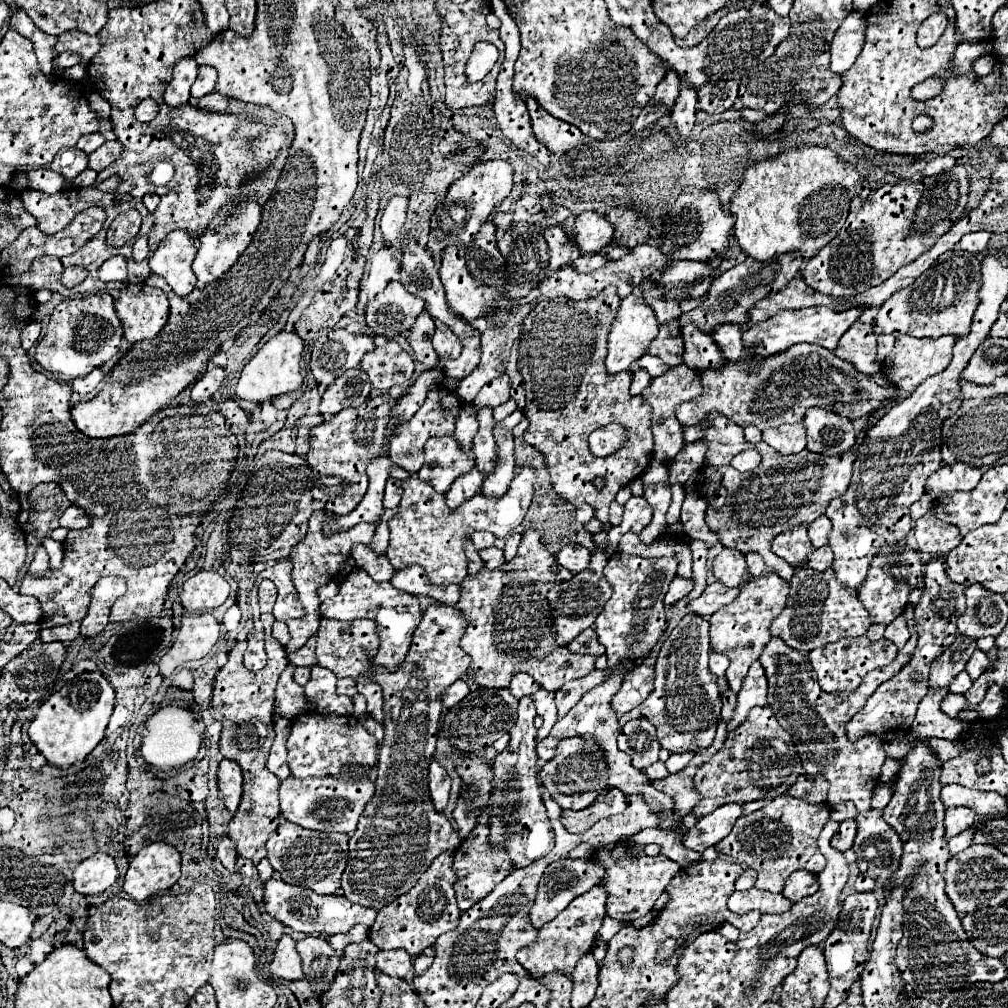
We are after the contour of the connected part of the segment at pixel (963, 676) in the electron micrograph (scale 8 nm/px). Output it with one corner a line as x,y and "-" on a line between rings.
961,671
961,673
953,679
953,683
949,685
949,691
951,691
951,693
965,693
971,685
973,685
973,681
971,681
969,673
967,673
967,671

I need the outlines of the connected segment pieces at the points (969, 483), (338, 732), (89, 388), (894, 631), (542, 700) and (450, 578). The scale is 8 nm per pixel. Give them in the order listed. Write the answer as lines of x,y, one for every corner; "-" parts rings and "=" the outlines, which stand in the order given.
957,461
953,465
939,467
927,479
927,487
925,489
933,497
939,497
943,493
953,493
953,491
971,491
979,483
981,475
983,475
981,467
=
303,713
293,719
291,725
291,735
287,739
287,763
291,775
297,779
337,775
347,763
367,765
367,769
371,769
377,761
377,749
379,745
373,741
373,735
369,735
355,717
323,719
313,713
=
95,367
93,373
89,373
87,377
75,379
75,381
71,383
71,387
73,387
73,391
77,391
79,395
89,395
89,393
93,393
93,391
97,389
97,385
99,385
103,379
105,379
105,371
103,371
101,367
=
901,613
899,617
895,617
895,621
885,627
885,639
893,641
899,649
907,643
907,639
909,639
909,629
907,629
907,619
905,619
903,613
=
539,689
539,691
533,695
533,699
535,699
537,713
543,717
543,725
541,725
541,729
537,731
537,741
539,741
539,739
547,737
549,731
551,731
551,727
555,725
555,721
557,721
557,707
555,707
555,697
553,697
553,693
549,693
549,691
545,691
545,689
=
525,465
513,477
511,487
503,497
475,495
467,499
457,509
447,507
447,497
437,493
429,483
421,481
417,473
403,481
403,499
399,503
399,513
387,523
389,525
389,549
387,557
395,569
405,569
407,565
421,565
427,577
437,585
461,583
467,575
467,555
465,543
475,531
489,531
495,537
511,535
523,521
527,507
533,497
533,485
537,479
537,469

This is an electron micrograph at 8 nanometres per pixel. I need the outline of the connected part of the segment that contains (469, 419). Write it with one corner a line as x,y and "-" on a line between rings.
463,405
461,417
457,417
453,437
457,437
457,441
459,441
459,445
465,453
469,453
473,449
473,437
477,433
477,429
479,429
479,423
475,419
475,409
469,407
469,405

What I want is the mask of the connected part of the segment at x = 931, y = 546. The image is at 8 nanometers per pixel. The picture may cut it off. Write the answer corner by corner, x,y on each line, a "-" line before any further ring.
929,511
915,523
915,539
919,551
931,555
945,555
947,551
955,549
955,545
959,545
963,537
955,529
955,525
949,525
947,521
933,517
933,511

